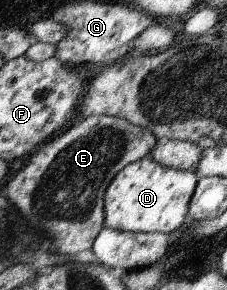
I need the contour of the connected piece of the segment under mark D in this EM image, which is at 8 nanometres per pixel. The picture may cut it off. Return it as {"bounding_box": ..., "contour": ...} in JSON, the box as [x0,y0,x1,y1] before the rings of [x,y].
{"bounding_box":[104,155,198,233],"contour":[[[149,155],[126,165],[106,188],[104,227],[119,231],[171,233],[185,223],[198,177],[193,170],[159,165]]]}

